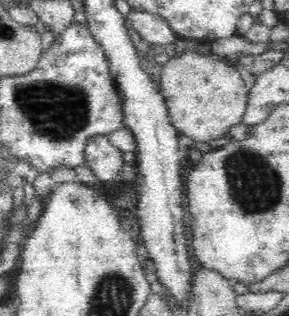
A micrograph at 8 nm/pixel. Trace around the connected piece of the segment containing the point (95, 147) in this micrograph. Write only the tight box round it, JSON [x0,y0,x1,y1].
[85,134,123,185]

